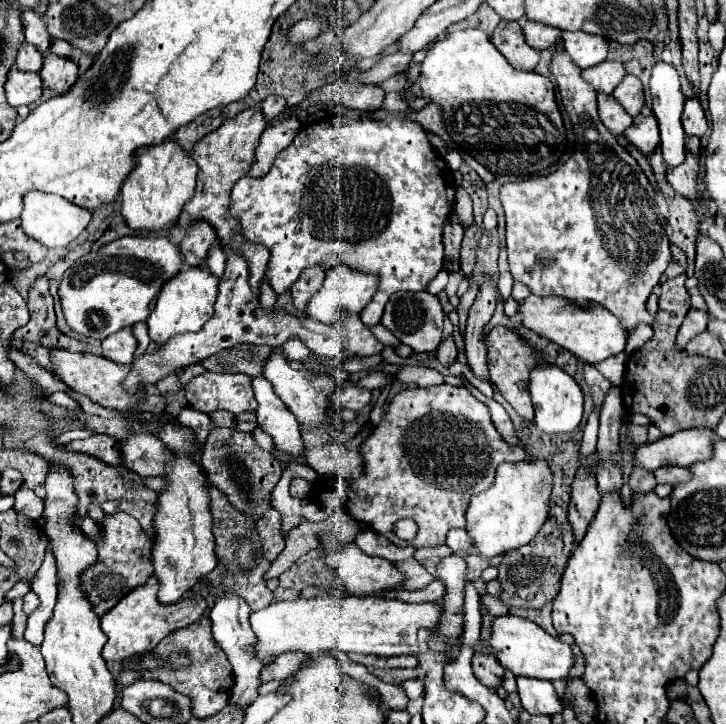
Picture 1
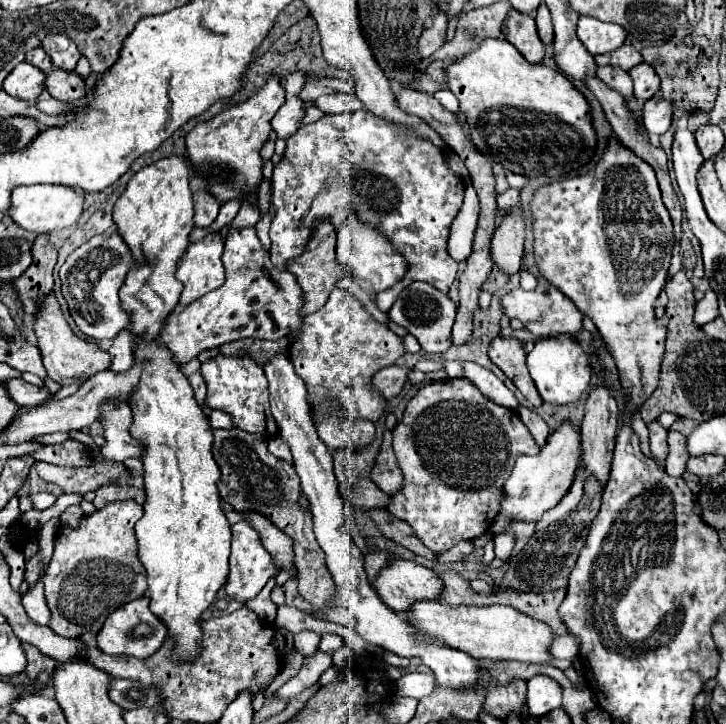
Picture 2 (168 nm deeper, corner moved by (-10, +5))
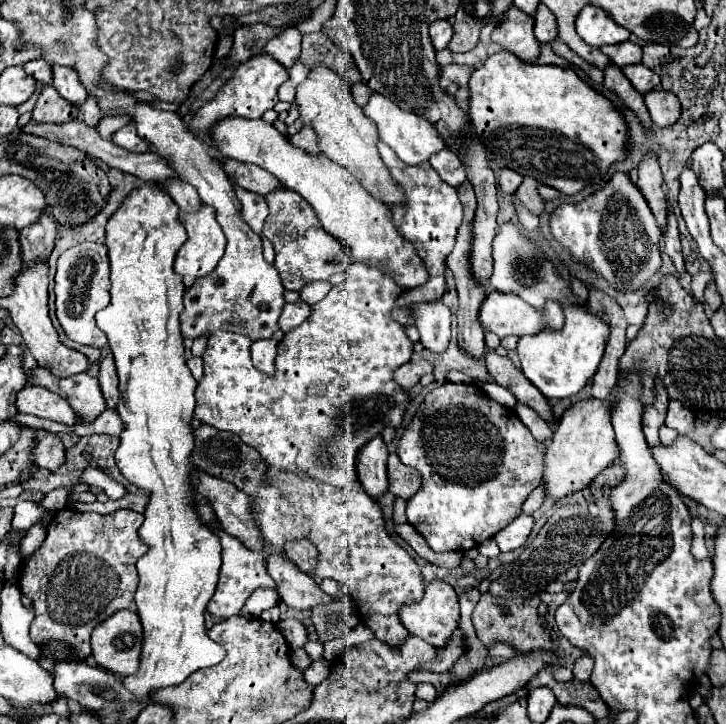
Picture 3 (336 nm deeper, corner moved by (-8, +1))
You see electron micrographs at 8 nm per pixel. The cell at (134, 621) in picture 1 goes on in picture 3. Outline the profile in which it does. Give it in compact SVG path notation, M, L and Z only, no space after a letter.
M125 609L113 613L91 633L91 649L97 665L119 675L133 675L133 671L137 671L141 661L141 643L143 643L141 619L137 613L125 611Z

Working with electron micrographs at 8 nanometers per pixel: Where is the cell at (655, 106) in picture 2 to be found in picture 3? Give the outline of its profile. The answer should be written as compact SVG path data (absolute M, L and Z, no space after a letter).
M663 89L649 91L645 95L645 105L647 105L649 113L651 113L651 119L653 119L655 127L669 127L681 115L679 99L673 93L663 91Z

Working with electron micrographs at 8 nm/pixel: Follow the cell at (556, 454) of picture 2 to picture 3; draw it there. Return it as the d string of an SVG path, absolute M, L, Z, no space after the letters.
M599 399L577 401L557 421L557 429L543 457L541 483L547 497L559 501L569 493L577 493L585 489L605 467L609 467L617 459L615 433L609 421L611 407L613 403L603 403Z

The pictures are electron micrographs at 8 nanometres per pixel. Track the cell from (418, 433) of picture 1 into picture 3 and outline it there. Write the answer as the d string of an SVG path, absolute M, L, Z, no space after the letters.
M445 381L427 393L427 401L413 415L397 447L401 463L417 469L423 477L419 491L407 501L407 523L413 525L437 551L469 551L491 539L521 511L523 501L541 483L545 445L533 439L513 409L491 401L479 387Z

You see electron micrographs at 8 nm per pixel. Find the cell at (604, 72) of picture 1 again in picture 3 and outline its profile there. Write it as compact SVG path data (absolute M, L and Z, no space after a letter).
M625 41L625 43L617 43L617 45L605 45L601 47L601 51L619 67L627 67L627 65L635 65L641 63L641 47L635 45L633 41Z

